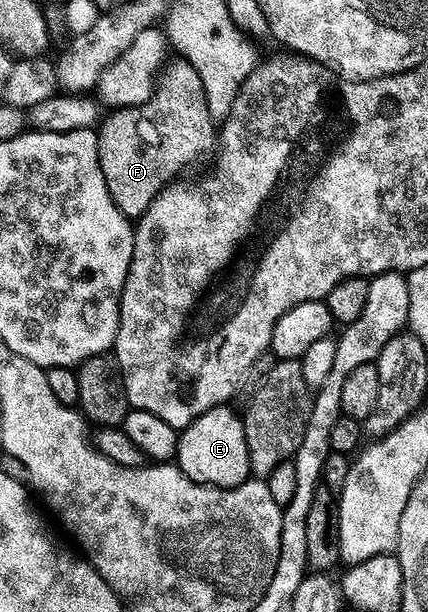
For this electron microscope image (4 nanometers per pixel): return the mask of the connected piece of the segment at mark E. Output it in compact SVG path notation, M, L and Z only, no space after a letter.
M229 405L212 407L180 428L175 466L191 481L206 483L208 487L238 487L250 478L245 425L242 416L232 409Z

